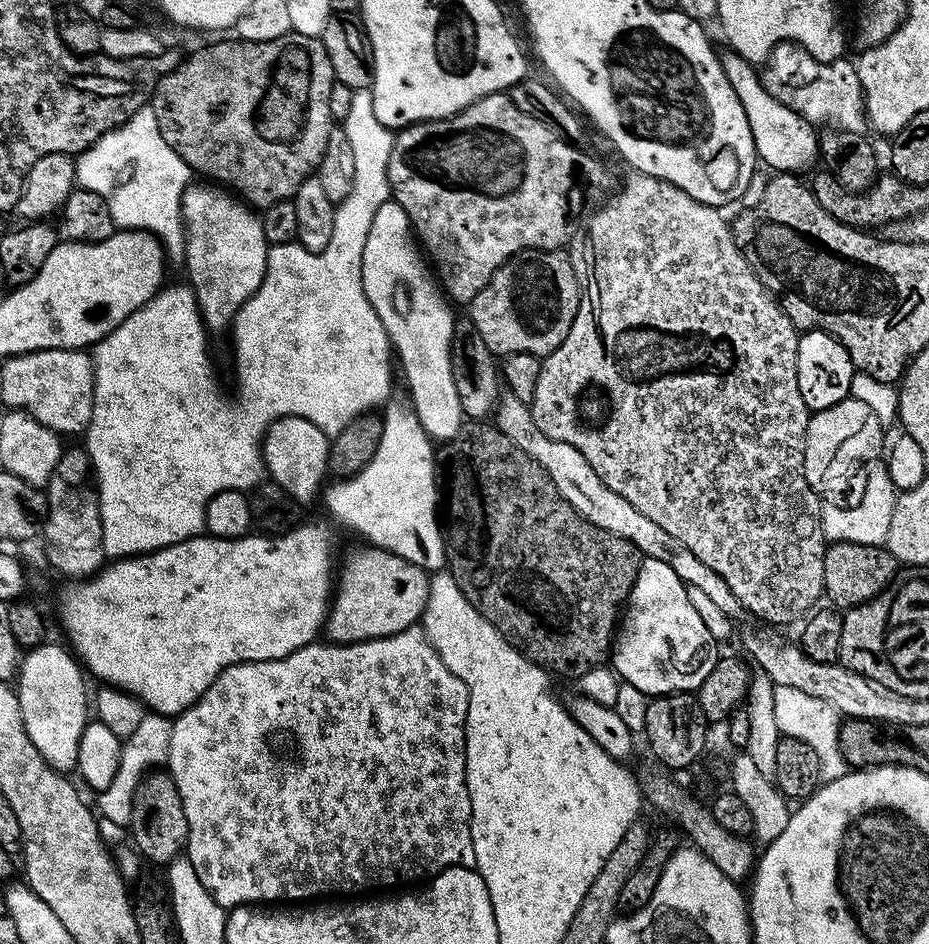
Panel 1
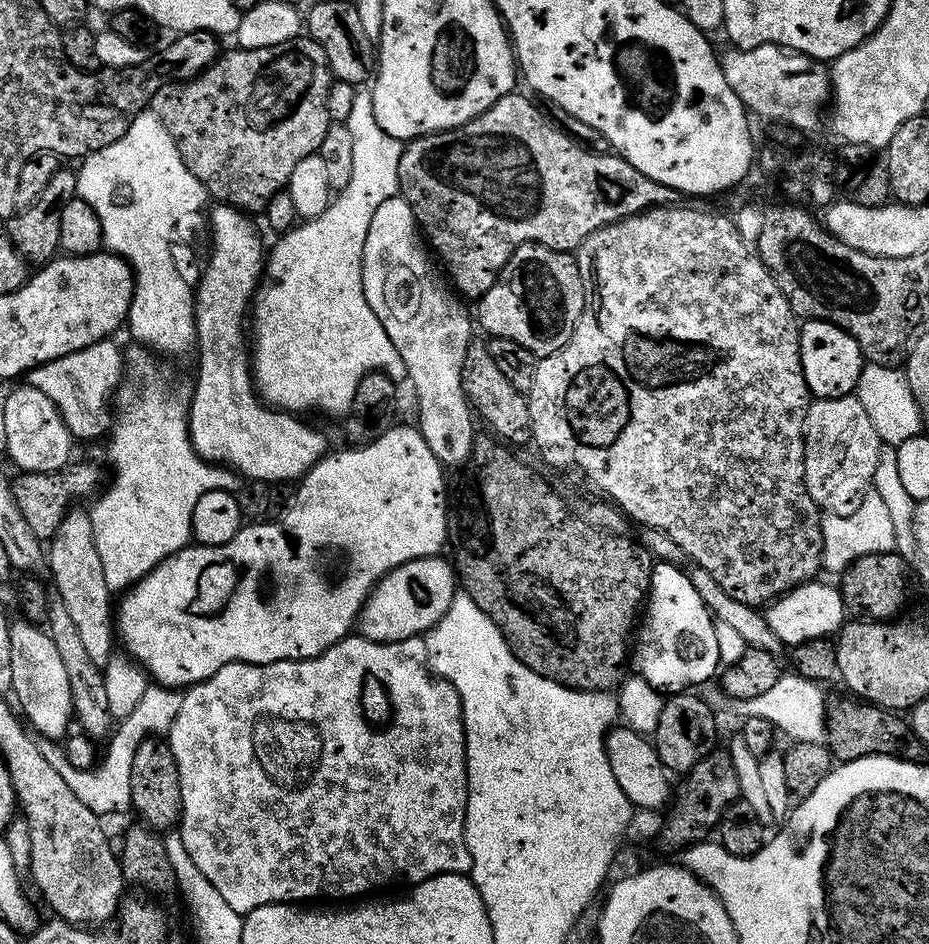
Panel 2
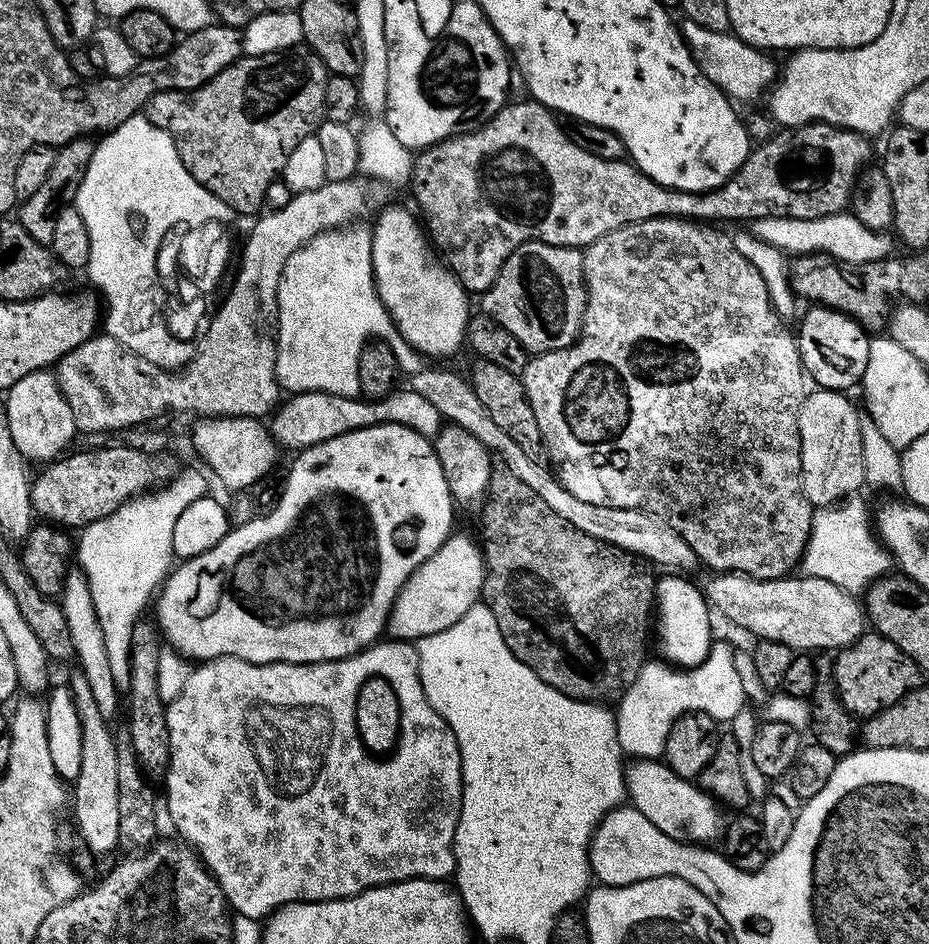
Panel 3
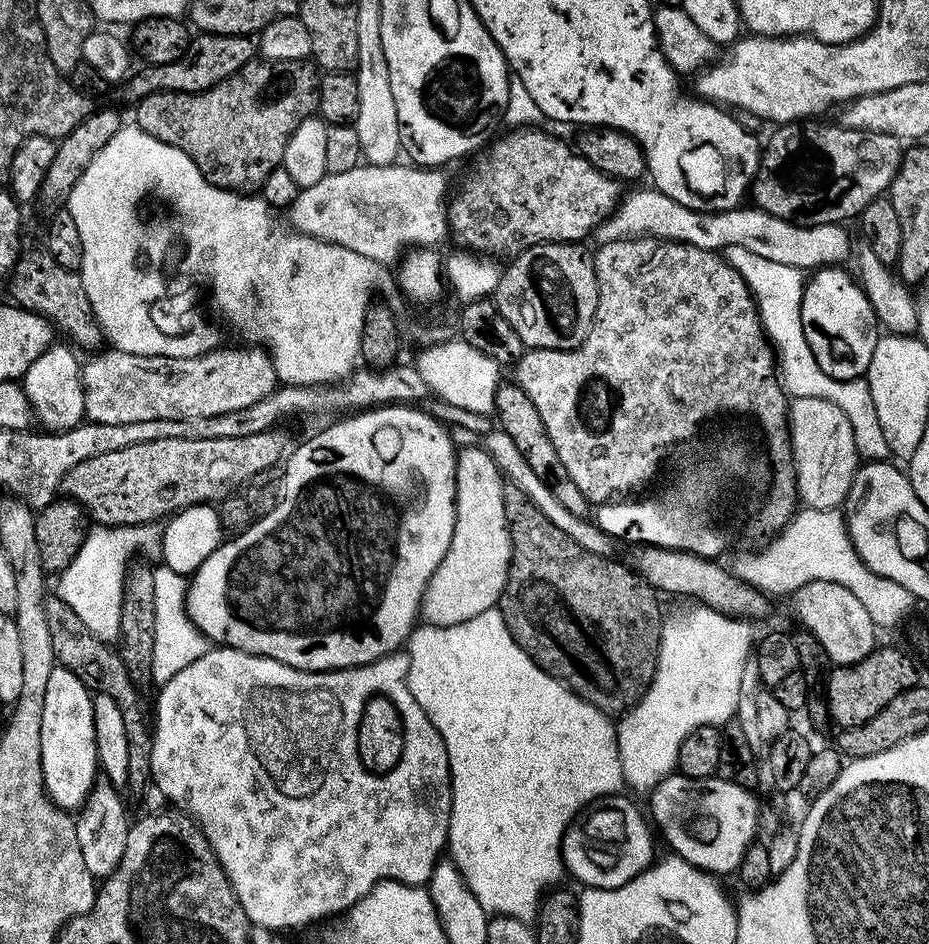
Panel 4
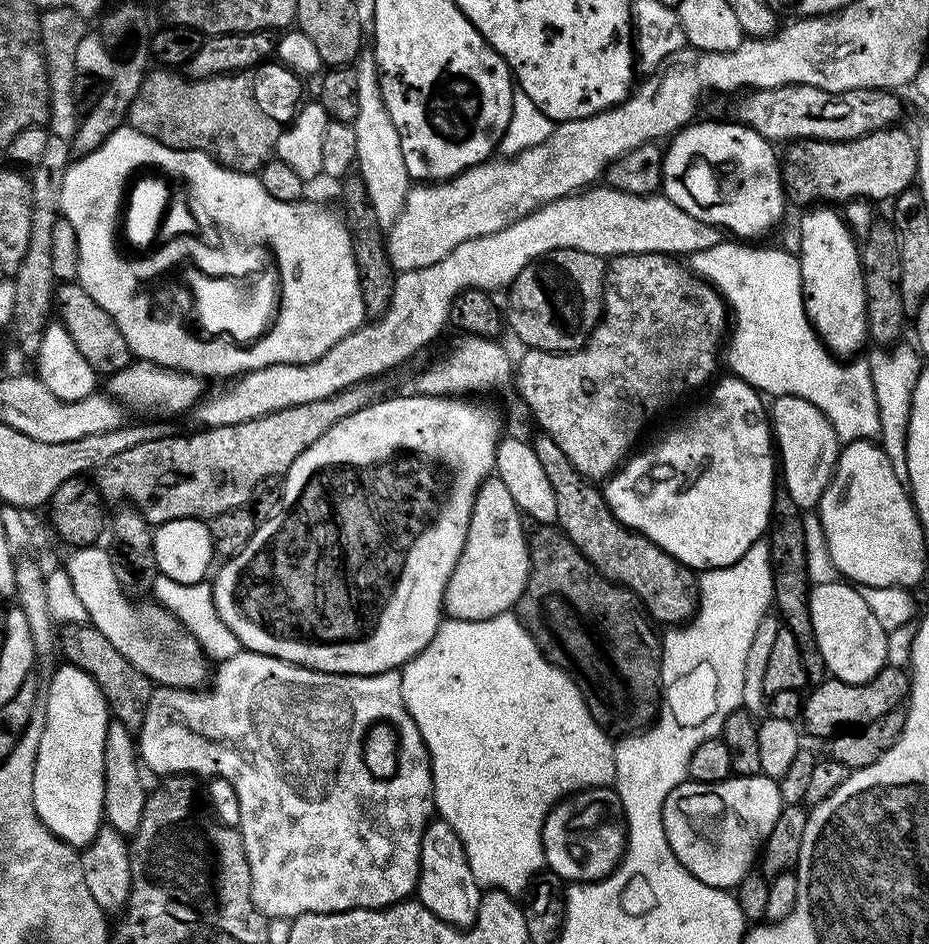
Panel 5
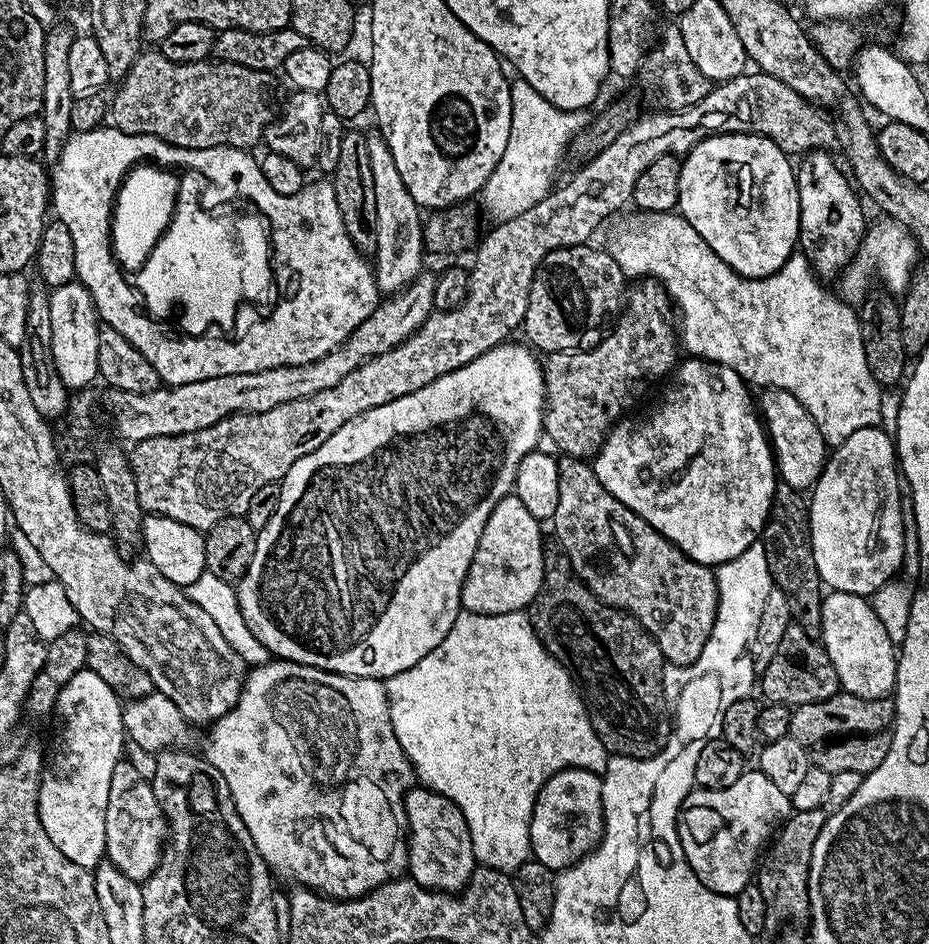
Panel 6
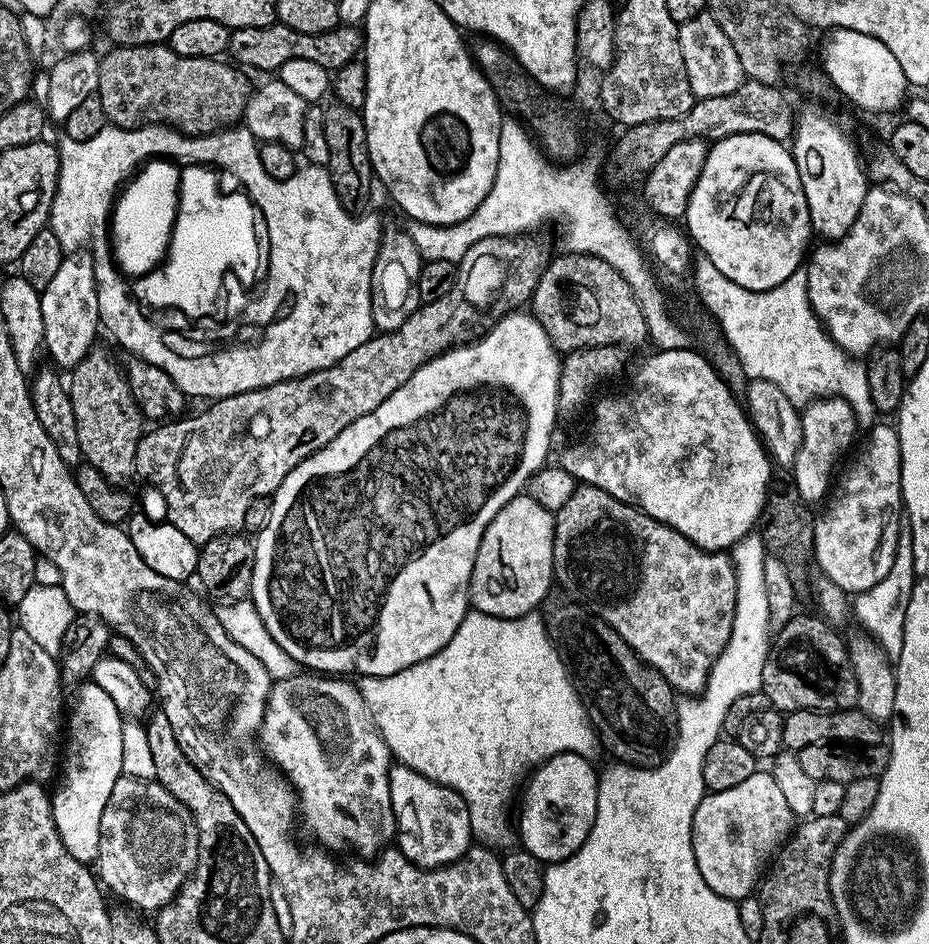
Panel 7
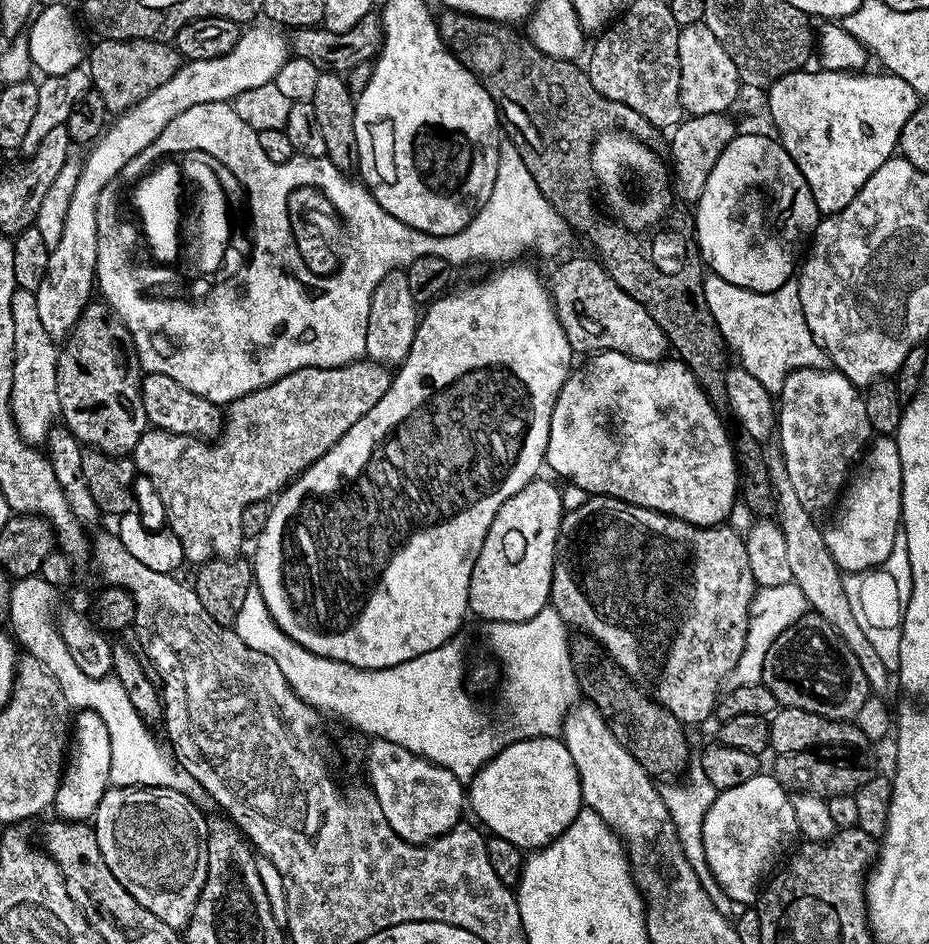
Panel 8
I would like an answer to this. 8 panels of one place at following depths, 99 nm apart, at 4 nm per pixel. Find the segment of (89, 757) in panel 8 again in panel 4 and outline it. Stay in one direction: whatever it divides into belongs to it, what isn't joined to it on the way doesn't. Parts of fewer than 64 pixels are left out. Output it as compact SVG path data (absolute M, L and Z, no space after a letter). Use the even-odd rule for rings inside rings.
M59 666L50 670L46 685L46 703L42 705L42 778L53 804L65 810L79 810L98 779L92 697L93 693L84 685L82 678L78 678L78 674L70 674L70 670Z

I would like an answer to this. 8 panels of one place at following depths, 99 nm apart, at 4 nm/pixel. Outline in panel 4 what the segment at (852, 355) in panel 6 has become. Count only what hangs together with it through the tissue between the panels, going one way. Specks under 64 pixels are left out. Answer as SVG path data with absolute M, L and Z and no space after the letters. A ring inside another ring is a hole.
M742 246L725 248L722 255L752 291L756 307L760 309L760 322L764 325L764 334L778 353L778 375L784 391L792 398L798 396L826 398L826 402L834 402L834 406L838 406L838 410L842 410L842 414L850 418L857 457L864 462L888 460L892 452L886 444L885 435L882 434L881 423L878 422L867 381L864 378L858 380L830 378L830 374L826 374L822 366L818 366L818 358L814 358L814 350L810 350L810 342L806 342L800 317L800 300L804 296L806 283L805 273L794 266L782 266L782 262L770 262L770 258L750 254L750 250L742 250Z

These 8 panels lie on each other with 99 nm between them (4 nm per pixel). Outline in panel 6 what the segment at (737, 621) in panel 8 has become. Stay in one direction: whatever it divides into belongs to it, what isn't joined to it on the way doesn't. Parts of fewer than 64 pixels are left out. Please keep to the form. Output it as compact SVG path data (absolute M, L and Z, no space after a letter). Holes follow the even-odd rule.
M561 455L557 459L556 465L558 466L558 482L555 486L558 490L558 506L554 506L550 527L556 531L556 540L560 543L557 544L559 551L567 556L570 566L576 572L576 576L601 602L610 605L611 608L621 608L623 612L630 613L651 634L654 642L658 642L664 659L669 665L690 665L694 663L699 654L701 654L703 647L706 646L707 639L711 636L711 631L714 630L716 608L719 602L719 588L716 585L715 571L707 564L694 562L694 558L690 558L685 552L678 550L676 544L672 544L662 534L658 534L658 530L654 530L654 526L650 526L650 522L638 518L638 514L634 514L634 510L622 506L622 502L618 502L618 498L614 498L614 494L610 494L606 490L606 486L602 486L602 482L598 482L591 463L585 462L579 456Z

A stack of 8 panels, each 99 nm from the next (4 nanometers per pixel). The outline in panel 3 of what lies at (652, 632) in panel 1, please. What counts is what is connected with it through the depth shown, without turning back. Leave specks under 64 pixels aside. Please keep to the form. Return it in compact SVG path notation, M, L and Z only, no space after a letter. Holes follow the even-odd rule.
M664 574L656 582L655 615L660 615L660 648L663 659L681 669L697 668L711 650L712 620L708 617L710 605L701 589L691 584L691 579L680 574Z

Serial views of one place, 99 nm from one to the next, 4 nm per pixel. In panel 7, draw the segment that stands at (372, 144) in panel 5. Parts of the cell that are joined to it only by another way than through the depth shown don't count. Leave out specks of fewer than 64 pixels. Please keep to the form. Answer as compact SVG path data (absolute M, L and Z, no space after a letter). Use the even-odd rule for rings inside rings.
M392 228L380 238L380 249L372 271L372 327L377 333L393 332L419 308L420 295L415 288L420 277L420 245L408 232Z

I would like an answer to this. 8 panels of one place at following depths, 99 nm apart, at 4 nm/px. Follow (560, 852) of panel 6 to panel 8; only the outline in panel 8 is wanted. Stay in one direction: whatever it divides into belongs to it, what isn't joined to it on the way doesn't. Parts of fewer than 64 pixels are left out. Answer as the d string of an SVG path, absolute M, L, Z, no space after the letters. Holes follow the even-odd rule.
M535 736L504 745L471 777L466 800L470 812L491 835L501 836L521 850L539 850L551 844L576 821L584 803L578 766L574 766L563 739L555 736Z

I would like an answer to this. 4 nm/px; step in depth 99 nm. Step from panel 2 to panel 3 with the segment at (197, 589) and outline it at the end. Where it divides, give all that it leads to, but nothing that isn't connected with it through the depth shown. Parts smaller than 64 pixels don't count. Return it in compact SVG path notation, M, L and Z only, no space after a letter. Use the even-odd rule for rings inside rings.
M378 424L371 428L360 428L353 432L342 434L340 437L334 437L330 441L324 441L318 445L312 445L309 448L303 449L299 453L300 456L292 464L292 469L288 472L288 481L284 484L284 489L280 492L280 501L277 499L272 505L271 511L265 516L254 518L254 522L246 522L245 524L237 524L227 534L221 538L219 542L210 550L206 550L202 554L192 556L188 560L180 560L169 571L162 587L159 589L158 595L154 600L154 608L156 604L156 616L154 615L155 623L158 625L163 639L167 641L180 656L187 658L192 662L203 662L205 660L217 660L220 656L233 656L239 660L245 660L251 664L317 664L318 662L326 662L327 660L341 660L347 656L353 656L355 652L362 651L363 648L368 648L370 645L377 643L385 635L388 627L388 615L392 613L394 602L398 598L398 594L402 590L402 586L406 582L406 578L410 578L410 574L416 569L419 564L426 562L426 558L430 558L436 551L443 546L444 541L449 536L453 535L452 528L452 500L454 500L453 492L448 489L446 482L446 474L442 470L442 466L436 457L436 450L433 441L427 436L416 433L412 429L404 428L398 424Z

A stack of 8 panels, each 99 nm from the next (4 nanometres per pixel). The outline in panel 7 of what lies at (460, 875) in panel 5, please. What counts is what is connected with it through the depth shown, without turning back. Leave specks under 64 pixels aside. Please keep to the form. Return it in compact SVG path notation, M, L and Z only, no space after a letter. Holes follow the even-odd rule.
M399 762L393 763L388 777L390 802L396 815L394 840L400 852L419 868L441 868L465 856L473 847L474 837L470 810L461 796L452 788L442 786Z

